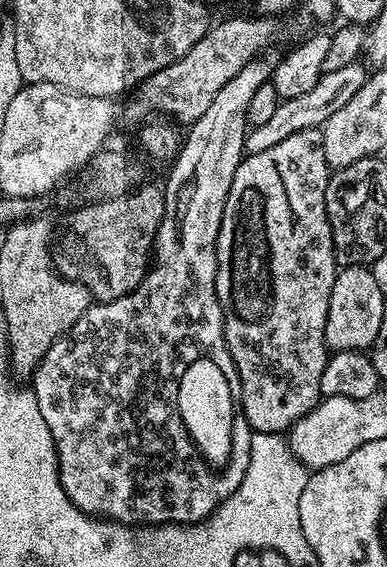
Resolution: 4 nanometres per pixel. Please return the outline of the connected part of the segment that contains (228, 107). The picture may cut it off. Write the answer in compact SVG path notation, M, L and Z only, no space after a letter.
M267 55L260 56L258 59L251 61L245 67L241 67L241 71L233 79L229 79L229 83L225 83L225 87L221 87L221 91L217 91L213 103L209 103L205 115L201 115L201 119L197 119L186 130L185 136L181 141L181 148L177 156L170 162L171 174L167 177L167 185L163 189L164 207L166 213L163 221L160 223L159 230L156 232L153 246L153 264L145 274L143 282L131 293L111 301L107 304L95 303L89 309L84 311L70 330L62 337L56 339L48 353L41 359L39 366L33 374L33 388L35 390L35 398L37 399L37 407L41 407L41 415L45 419L45 427L49 427L49 435L53 435L53 443L55 444L55 460L59 462L59 482L65 491L65 495L78 507L83 513L89 517L96 519L106 519L108 521L118 521L121 525L130 525L132 527L146 527L149 525L165 525L165 519L139 519L143 517L139 509L143 507L143 497L147 495L169 495L167 485L153 481L151 487L143 487L139 485L141 477L149 475L145 473L149 467L153 471L153 475L157 477L159 473L167 473L167 479L171 481L197 481L195 475L195 465L191 461L191 455L183 455L183 451L179 451L179 455L175 451L151 451L151 397L165 397L173 393L173 381L179 373L181 379L185 379L187 371L199 363L199 361L207 361L215 367L221 367L219 373L231 373L235 369L233 359L229 355L229 347L225 343L225 335L223 334L223 312L221 311L221 303L217 299L217 287L215 280L217 279L217 235L221 231L221 219L225 215L225 203L229 199L229 187L233 187L233 175L237 175L237 167L243 162L244 152L243 144L247 138L247 130L249 128L249 114L251 112L251 104L253 103L253 95L257 95L257 87L268 84L271 80L271 71L273 68L272 58Z

